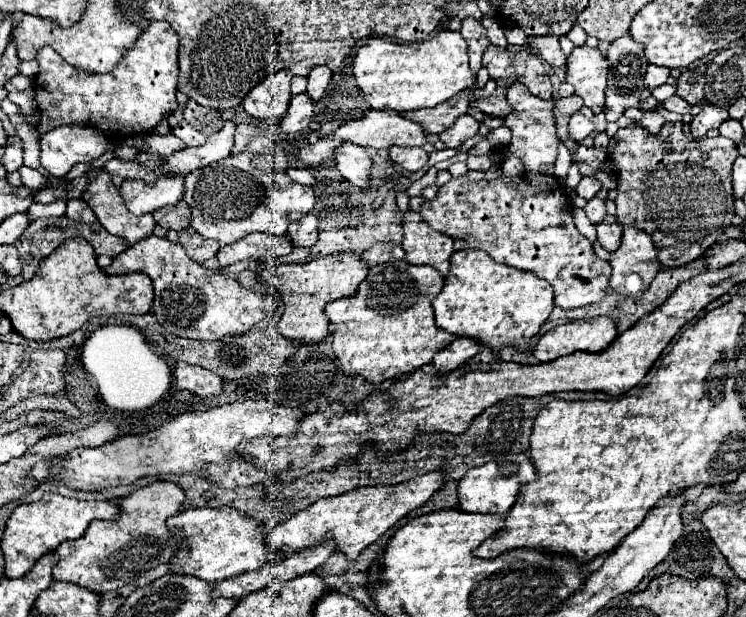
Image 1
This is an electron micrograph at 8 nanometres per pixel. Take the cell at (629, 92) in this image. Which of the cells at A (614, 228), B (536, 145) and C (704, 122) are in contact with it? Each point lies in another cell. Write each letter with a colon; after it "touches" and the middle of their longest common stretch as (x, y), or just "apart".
A: apart
B: apart
C: apart

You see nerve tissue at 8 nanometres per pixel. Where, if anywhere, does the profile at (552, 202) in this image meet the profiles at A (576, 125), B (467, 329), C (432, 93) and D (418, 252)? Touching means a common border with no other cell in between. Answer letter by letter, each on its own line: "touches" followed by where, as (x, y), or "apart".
A: apart
B: touches (519, 269)
C: apart
D: touches (433, 228)

